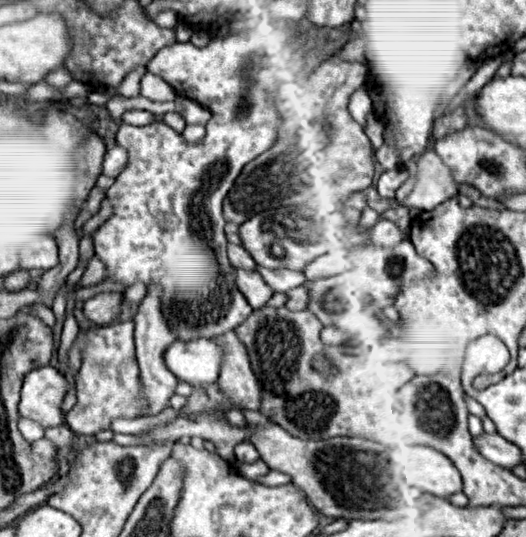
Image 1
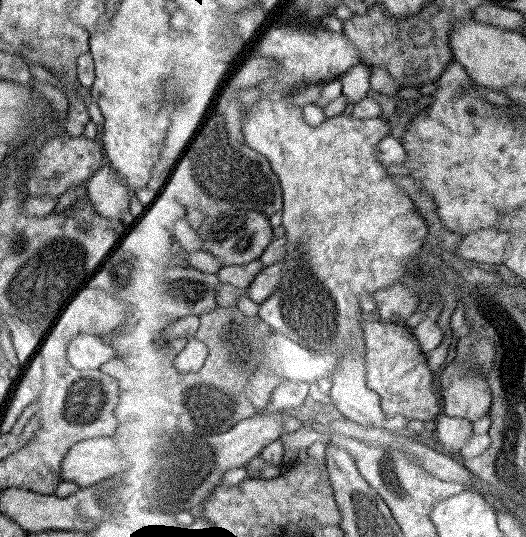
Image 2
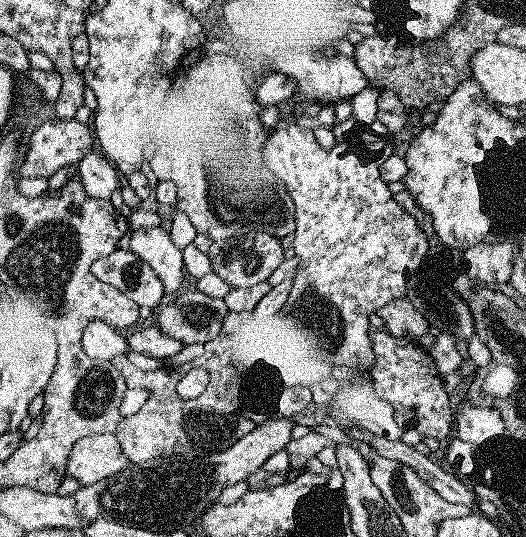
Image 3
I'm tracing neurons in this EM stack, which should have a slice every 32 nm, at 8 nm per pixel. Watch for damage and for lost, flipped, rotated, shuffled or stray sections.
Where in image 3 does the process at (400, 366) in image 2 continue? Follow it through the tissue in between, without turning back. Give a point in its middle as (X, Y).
(409, 384)

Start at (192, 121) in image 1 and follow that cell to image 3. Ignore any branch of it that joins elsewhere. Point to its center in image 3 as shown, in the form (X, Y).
(342, 111)

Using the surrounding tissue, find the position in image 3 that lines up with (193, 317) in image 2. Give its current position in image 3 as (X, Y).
(197, 344)

